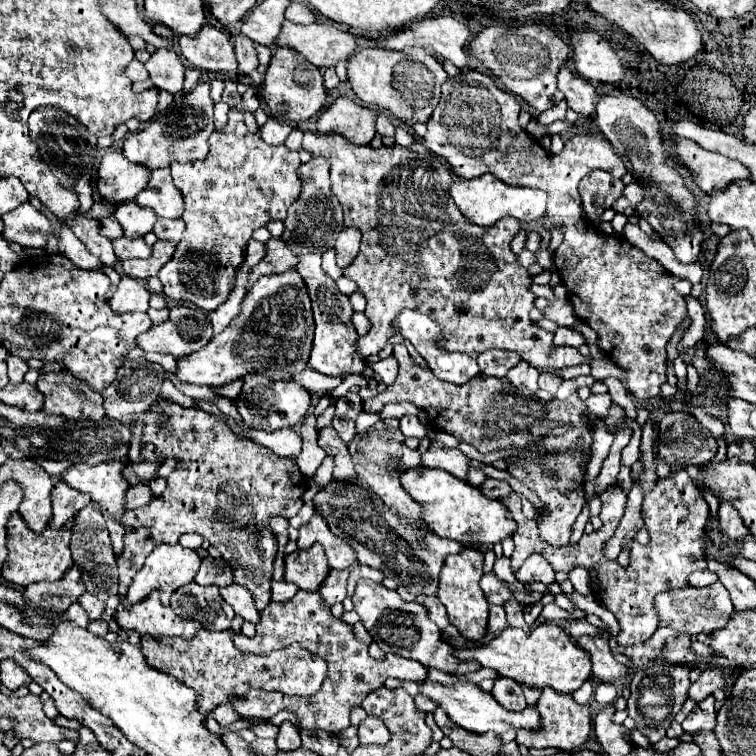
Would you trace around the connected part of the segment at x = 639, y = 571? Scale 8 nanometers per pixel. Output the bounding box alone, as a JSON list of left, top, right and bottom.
[500,472,709,646]

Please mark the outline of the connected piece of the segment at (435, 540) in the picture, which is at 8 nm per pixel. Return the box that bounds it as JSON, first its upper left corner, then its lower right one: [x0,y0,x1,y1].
[315,480,463,596]

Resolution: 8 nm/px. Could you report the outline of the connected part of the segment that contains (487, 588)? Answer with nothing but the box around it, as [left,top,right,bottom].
[481,572,511,604]

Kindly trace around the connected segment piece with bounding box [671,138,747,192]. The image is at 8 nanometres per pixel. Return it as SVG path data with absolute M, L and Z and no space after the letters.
M673 138L671 154L693 174L697 186L703 192L711 192L713 188L725 188L733 180L747 178L747 168L743 168L743 164L727 160L717 152L707 152L691 140Z

